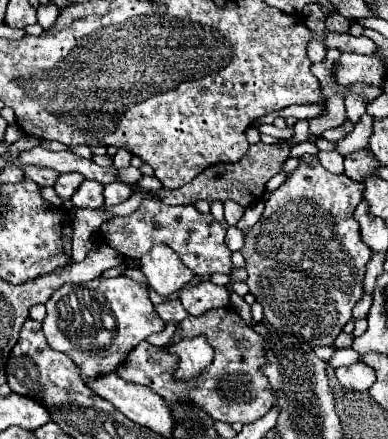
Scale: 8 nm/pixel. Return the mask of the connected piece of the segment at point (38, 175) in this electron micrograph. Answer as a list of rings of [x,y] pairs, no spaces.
[[[20,167],[24,171],[24,175],[32,181],[36,181],[38,185],[54,185],[58,171],[54,169],[44,169],[44,167]]]

